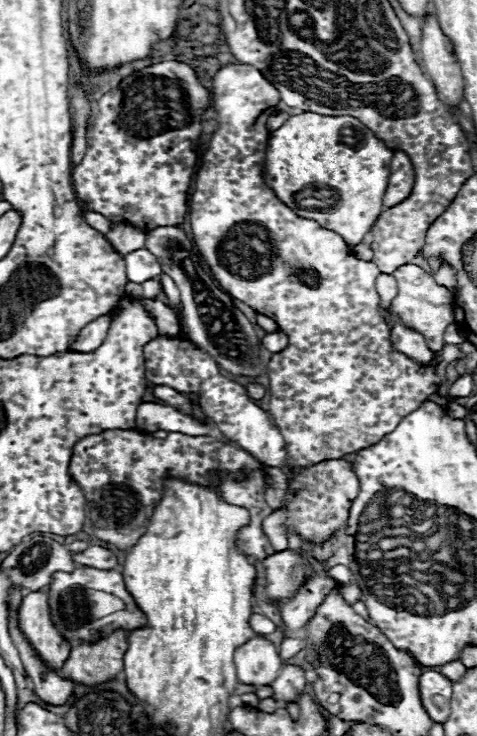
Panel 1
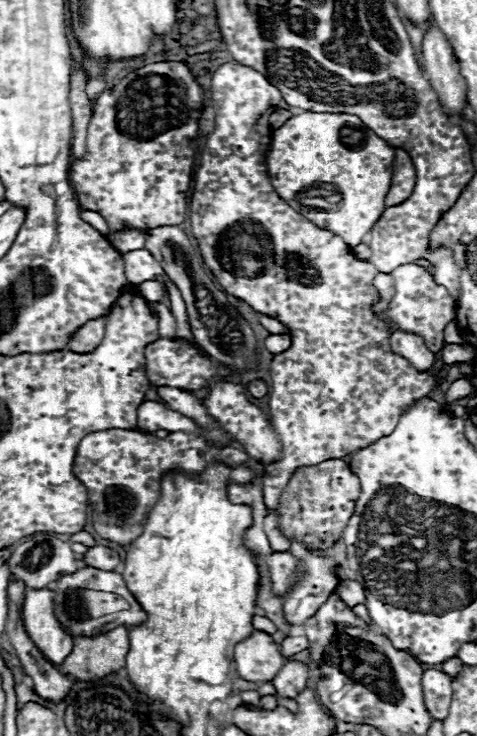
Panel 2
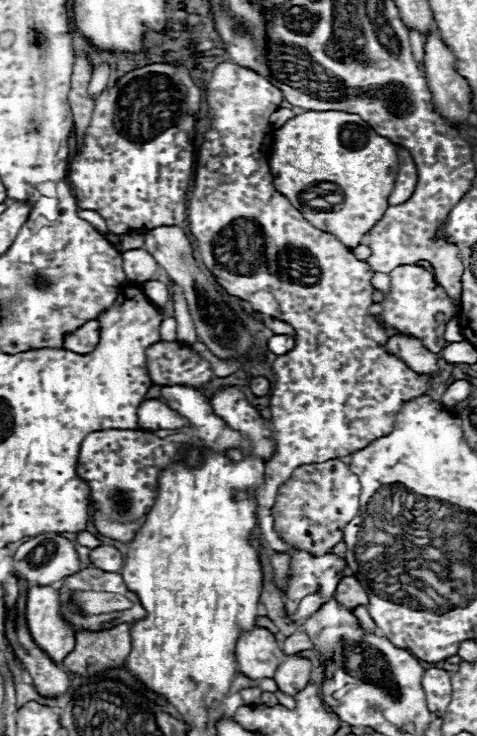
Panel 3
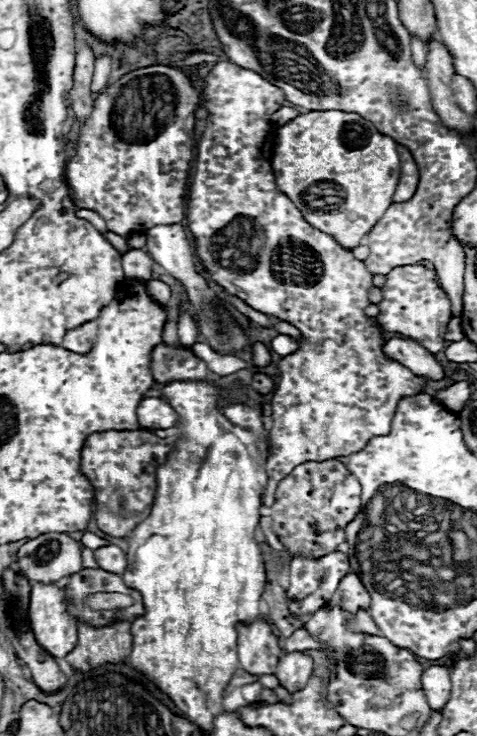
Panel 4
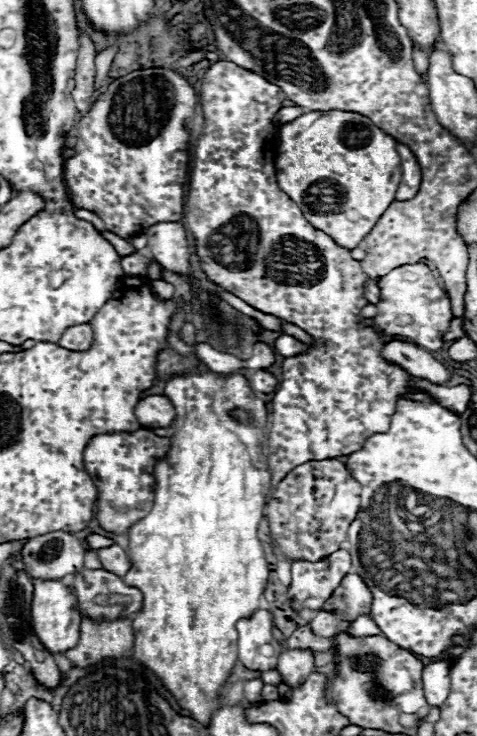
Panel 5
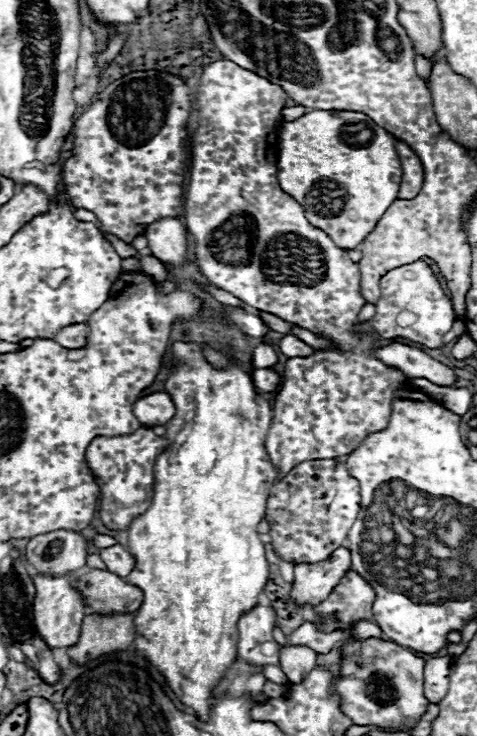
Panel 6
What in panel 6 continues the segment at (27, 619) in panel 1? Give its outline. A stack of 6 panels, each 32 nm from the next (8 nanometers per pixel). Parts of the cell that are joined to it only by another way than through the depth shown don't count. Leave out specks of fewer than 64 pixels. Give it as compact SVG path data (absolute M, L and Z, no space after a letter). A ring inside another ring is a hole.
M34 576L34 586L36 586L36 596L34 596L34 602L32 602L32 610L34 610L36 632L40 632L40 638L52 650L74 646L78 642L82 618L86 614L78 590L68 582L68 576L62 576L62 578Z

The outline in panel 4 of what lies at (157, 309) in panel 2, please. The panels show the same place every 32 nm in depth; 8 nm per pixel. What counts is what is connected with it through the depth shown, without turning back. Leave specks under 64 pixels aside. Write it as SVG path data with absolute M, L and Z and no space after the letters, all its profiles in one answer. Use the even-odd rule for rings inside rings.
M166 320L166 324L164 324L164 328L162 328L162 340L164 342L168 342L170 345L175 345L178 348L186 348L182 345L176 336L176 324L172 322L172 320Z

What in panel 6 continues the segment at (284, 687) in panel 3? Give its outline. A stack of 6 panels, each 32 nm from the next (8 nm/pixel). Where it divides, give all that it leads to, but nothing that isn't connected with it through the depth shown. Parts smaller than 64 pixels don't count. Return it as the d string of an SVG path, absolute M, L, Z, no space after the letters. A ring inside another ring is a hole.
M284 646L280 650L280 668L288 678L288 684L300 684L312 668L316 668L316 652L308 646Z

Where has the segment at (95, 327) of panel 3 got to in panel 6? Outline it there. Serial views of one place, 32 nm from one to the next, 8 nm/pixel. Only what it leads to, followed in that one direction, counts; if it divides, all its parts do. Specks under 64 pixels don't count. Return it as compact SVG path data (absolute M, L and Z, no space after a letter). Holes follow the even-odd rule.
M72 324L58 332L56 342L64 348L86 348L88 346L88 326L86 324Z

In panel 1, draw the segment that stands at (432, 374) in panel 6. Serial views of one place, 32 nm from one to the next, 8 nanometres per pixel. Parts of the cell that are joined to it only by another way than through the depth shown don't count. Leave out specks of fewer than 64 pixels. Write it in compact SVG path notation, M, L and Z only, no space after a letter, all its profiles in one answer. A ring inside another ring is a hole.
M396 322L390 330L390 340L392 340L392 346L398 352L404 352L412 360L418 360L418 362L424 362L424 364L432 362L434 352L426 346L426 340L424 340L424 336L420 336L420 332L406 328L404 324Z

